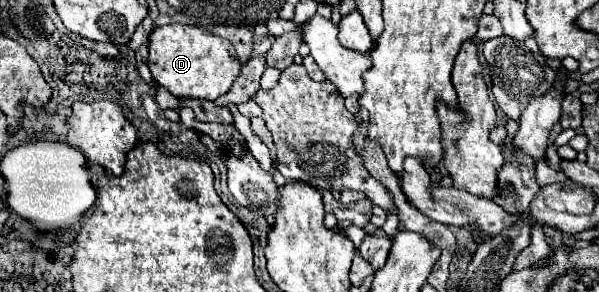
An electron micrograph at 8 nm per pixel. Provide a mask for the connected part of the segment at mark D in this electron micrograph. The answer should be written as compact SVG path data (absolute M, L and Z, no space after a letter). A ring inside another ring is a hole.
M162 25L148 37L148 69L156 83L166 87L174 97L216 101L226 95L240 73L240 61L234 55L230 41L206 33L192 25Z

